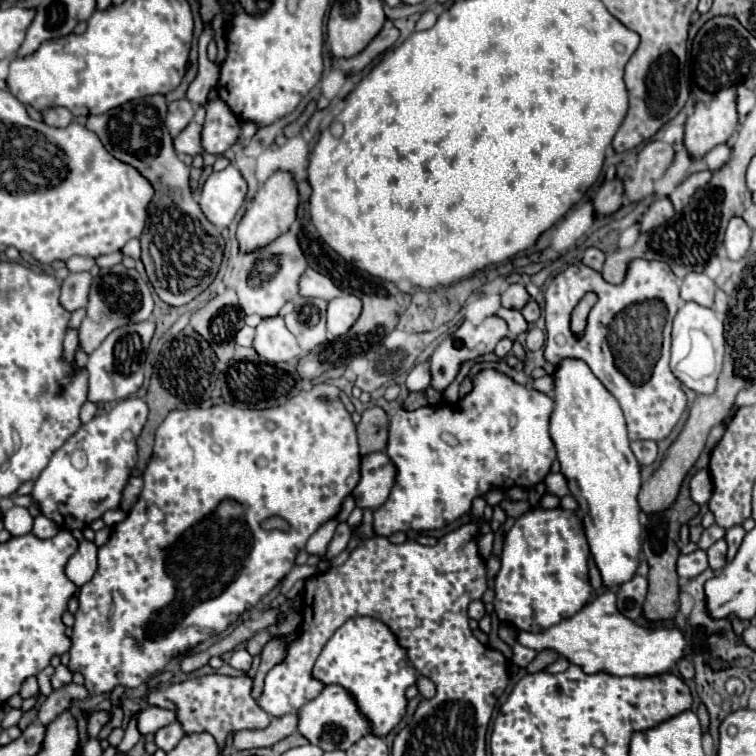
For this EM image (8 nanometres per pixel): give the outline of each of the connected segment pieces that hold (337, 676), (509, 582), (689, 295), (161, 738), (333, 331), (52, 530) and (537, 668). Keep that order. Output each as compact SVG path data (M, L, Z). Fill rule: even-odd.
M350 618L326 642L322 654L314 664L312 676L324 686L340 684L342 688L346 688L352 694L360 714L368 720L370 734L384 738L406 716L406 688L416 682L418 674L406 650L398 644L396 634L382 620Z
M556 508L556 510L530 510L516 520L512 530L506 534L502 566L496 576L496 598L494 610L502 622L510 622L518 630L538 632L542 628L550 628L570 616L574 616L590 598L592 586L588 580L588 542L582 530L582 520L578 514Z
M688 274L688 278L680 282L680 296L686 302L696 302L700 306L712 308L714 294L716 294L716 284L706 274Z
M172 722L164 728L160 728L156 734L154 734L154 742L158 748L162 748L164 752L170 752L184 736L184 730L180 730L180 724L178 722Z
M342 294L328 302L326 313L327 340L335 342L358 320L362 312L362 302L354 294Z
M44 514L34 518L34 526L32 526L32 534L36 534L38 538L52 538L58 534L58 526L56 522L52 522L50 518L46 518Z
M544 650L544 652L540 652L530 664L528 664L528 672L530 674L536 674L536 672L542 672L546 666L550 666L552 662L556 662L558 660L558 654L556 652L552 652L552 650Z

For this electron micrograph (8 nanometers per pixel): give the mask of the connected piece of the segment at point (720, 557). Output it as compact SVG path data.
M718 540L706 552L708 552L708 562L712 570L720 570L726 566L726 540Z

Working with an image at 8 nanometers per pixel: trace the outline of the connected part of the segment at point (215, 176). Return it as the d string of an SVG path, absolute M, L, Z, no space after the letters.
M236 166L212 172L200 192L200 208L204 216L216 226L226 228L240 210L246 196L246 182Z

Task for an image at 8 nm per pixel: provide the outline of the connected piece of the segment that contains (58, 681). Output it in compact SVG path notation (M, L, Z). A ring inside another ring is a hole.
M58 666L56 668L56 672L54 672L54 676L52 676L52 688L54 690L58 690L58 688L62 688L62 686L66 686L66 684L70 684L72 682L72 672L66 668L66 666Z

